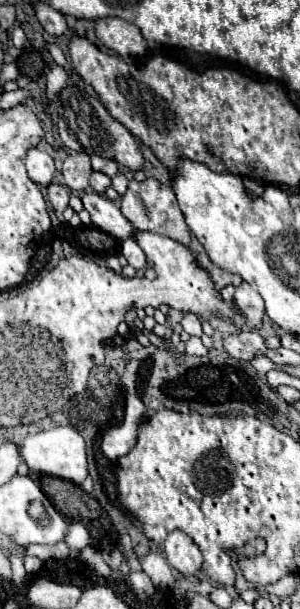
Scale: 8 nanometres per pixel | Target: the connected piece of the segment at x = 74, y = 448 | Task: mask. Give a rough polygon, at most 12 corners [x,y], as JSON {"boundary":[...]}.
{"boundary":[[74,428],[28,434],[18,450],[32,472],[80,484],[86,444]]}

